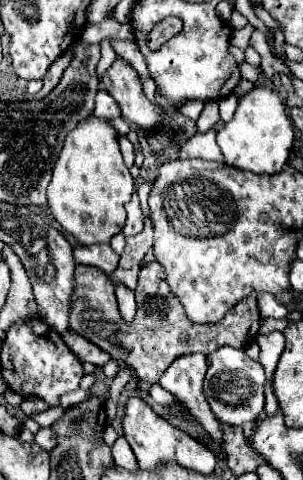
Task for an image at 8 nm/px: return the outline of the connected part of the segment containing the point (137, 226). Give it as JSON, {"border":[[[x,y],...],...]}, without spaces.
{"border":[[[133,195],[133,199],[125,205],[127,211],[127,221],[123,227],[123,235],[137,235],[143,231],[143,213],[141,213],[141,205],[139,205],[139,197]]]}

